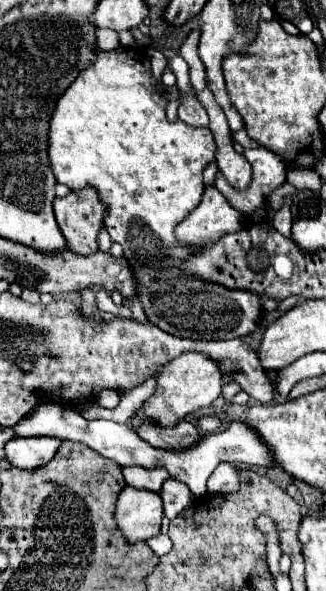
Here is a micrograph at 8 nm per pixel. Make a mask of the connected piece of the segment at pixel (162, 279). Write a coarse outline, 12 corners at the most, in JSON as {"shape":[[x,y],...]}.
{"shape":[[98,51],[50,163],[96,189],[150,323],[212,341],[262,297],[182,269],[208,127],[166,119],[144,55]]}

